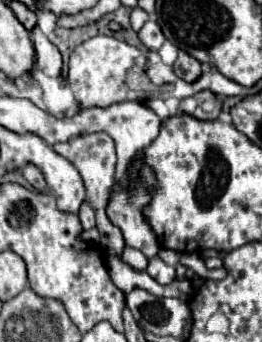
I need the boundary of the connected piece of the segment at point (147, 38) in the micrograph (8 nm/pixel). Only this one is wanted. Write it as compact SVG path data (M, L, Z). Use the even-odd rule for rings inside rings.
M148 21L148 23L138 31L138 37L140 37L140 41L142 41L148 49L152 49L152 51L158 51L158 49L162 47L162 43L164 43L164 35L162 35L162 31L160 31L160 27L158 27L156 21Z

